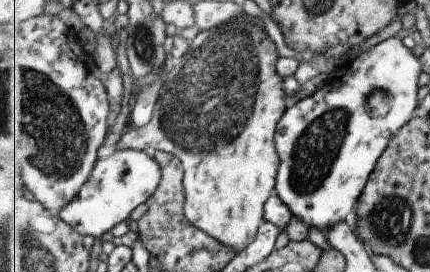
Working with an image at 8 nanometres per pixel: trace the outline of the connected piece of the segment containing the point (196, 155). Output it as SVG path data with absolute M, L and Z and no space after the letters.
M234 18L214 29L201 30L197 36L190 41L188 53L182 59L173 58L173 68L166 76L164 85L160 90L160 99L158 100L154 115L148 125L141 128L125 129L125 133L120 137L116 144L116 149L144 150L145 152L155 153L160 150L170 152L182 160L185 176L183 179L185 189L185 212L187 218L207 234L219 239L224 245L236 250L237 255L241 254L259 233L260 226L265 219L265 206L270 197L276 192L275 185L279 175L279 151L276 147L275 137L279 127L280 120L287 113L290 106L287 95L284 92L284 80L278 71L277 65L280 59L276 43L270 39L268 33L263 30L252 18Z

